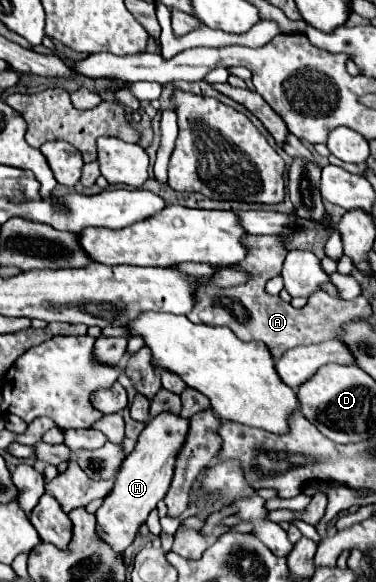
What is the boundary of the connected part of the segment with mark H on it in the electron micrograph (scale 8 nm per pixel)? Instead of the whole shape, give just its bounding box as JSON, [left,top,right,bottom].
[95,412,187,556]

